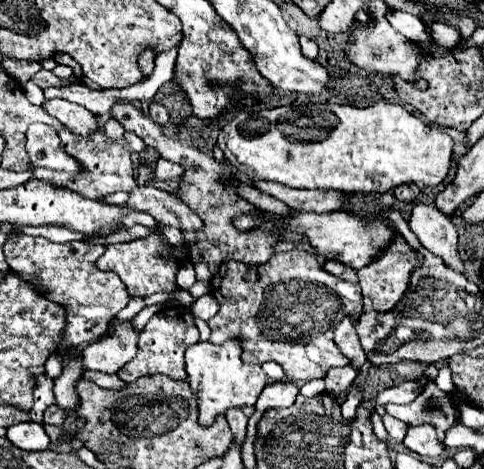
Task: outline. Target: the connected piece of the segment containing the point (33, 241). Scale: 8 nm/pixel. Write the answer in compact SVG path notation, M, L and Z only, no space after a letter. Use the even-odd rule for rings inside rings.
M11 235L3 247L5 261L13 273L17 273L23 281L37 285L37 291L61 305L65 309L65 327L61 333L61 341L57 343L57 353L63 357L63 371L59 377L53 379L55 391L55 405L65 411L65 421L61 423L61 437L59 443L71 443L75 433L83 427L79 417L79 395L77 395L77 381L85 373L83 363L79 361L79 349L83 343L97 339L105 333L105 321L115 317L129 301L129 293L125 283L113 271L97 269L97 259L105 253L105 245L89 243L89 241L71 241L71 243L53 243L45 241L43 237L31 235Z

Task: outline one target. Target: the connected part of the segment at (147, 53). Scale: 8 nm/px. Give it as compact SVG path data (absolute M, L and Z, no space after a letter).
M145 47L139 55L139 67L143 73L143 79L147 79L153 73L153 61L155 61L155 49L153 47Z

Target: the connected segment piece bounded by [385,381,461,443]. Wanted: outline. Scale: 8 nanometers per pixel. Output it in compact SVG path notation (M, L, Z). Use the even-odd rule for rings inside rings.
M429 381L421 393L407 405L385 405L385 411L395 419L401 419L405 425L433 425L439 441L443 443L445 433L461 421L461 413L453 407L451 395L437 389L433 381Z

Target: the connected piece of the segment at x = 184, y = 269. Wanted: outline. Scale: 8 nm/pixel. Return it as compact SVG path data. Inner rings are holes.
M187 259L181 261L179 269L177 269L177 285L181 289L189 289L195 281L197 281L197 277L195 277L195 271L193 271L193 263L187 261Z

